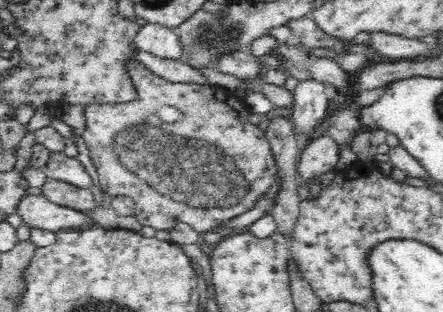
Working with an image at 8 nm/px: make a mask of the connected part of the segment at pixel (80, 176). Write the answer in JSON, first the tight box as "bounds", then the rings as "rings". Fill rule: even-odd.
{"bounds":[42,152,94,191],"rings":[[[51,152],[42,170],[47,177],[80,190],[90,191],[91,187],[94,187],[94,181],[84,166],[76,158],[66,156],[64,152]]]}

